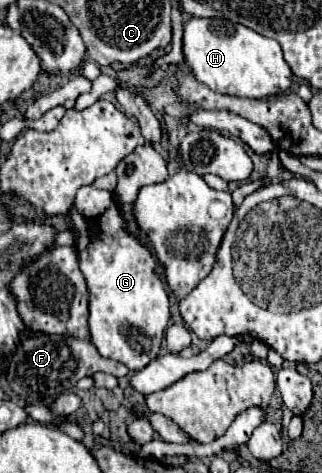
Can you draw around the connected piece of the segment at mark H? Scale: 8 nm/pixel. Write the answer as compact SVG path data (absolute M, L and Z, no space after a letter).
M192 17L184 25L184 55L196 79L218 93L264 99L284 93L292 85L292 69L284 61L280 45L274 39L226 19Z

